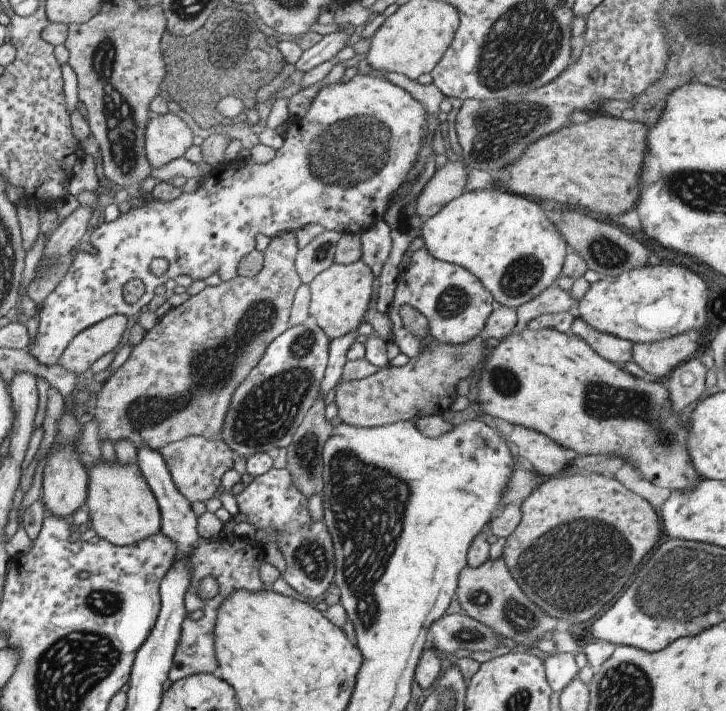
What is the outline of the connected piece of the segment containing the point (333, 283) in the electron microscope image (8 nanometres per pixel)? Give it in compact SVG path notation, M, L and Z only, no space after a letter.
M361 262L348 265L331 263L308 284L310 299L308 302L309 320L314 322L327 338L343 336L359 327L359 322L367 310L371 292L372 272Z

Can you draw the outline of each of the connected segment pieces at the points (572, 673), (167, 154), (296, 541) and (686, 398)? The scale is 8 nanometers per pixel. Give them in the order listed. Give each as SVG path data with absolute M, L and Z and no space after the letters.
M549 653L545 655L543 662L543 672L545 672L545 680L547 686L553 692L561 692L573 678L577 677L577 668L573 661L574 655L569 653Z
M167 113L152 115L145 124L145 158L152 168L160 168L180 158L192 145L192 133L179 116Z
M271 467L265 474L254 476L234 499L238 512L244 514L247 522L253 524L256 530L277 530L274 543L281 550L285 560L285 568L280 573L281 578L303 598L313 600L321 596L335 576L331 536L325 528L323 518L311 522L308 499L293 486L289 470Z
M693 358L683 361L669 373L666 388L673 412L679 412L701 396L707 370L698 358Z

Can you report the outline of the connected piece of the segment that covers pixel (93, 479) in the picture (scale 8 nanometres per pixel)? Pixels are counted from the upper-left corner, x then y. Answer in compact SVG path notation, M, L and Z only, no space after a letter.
M86 455L83 466L87 470L87 496L84 509L95 534L100 539L117 546L129 546L160 532L160 510L138 464L127 462L121 465L116 458L113 463L106 462L102 458L95 463Z

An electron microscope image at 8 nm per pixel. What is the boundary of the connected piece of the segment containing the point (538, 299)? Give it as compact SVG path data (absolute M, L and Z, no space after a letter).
M555 284L547 287L541 294L537 294L535 298L529 299L515 309L516 324L511 334L519 334L521 330L525 330L532 318L542 314L568 311L569 307L573 306L573 301L568 291L557 288Z

